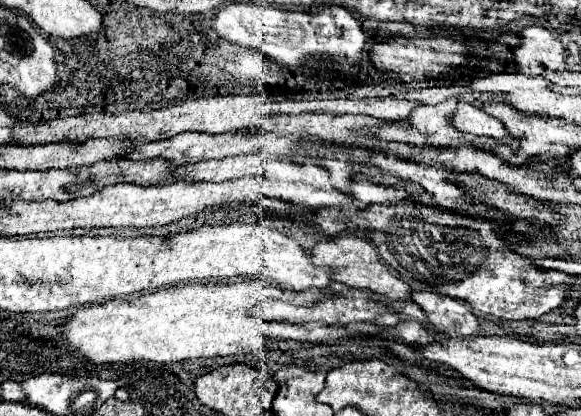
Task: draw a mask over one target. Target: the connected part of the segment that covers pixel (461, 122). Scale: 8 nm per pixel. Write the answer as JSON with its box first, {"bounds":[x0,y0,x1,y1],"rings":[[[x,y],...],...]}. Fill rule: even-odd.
{"bounds":[451,102,517,150],"rings":[[[459,102],[457,104],[457,110],[451,118],[453,126],[461,132],[471,132],[471,134],[483,134],[483,136],[493,136],[497,142],[503,142],[503,144],[509,144],[513,150],[517,150],[517,140],[511,138],[507,132],[505,132],[505,126],[487,116],[485,112],[473,108],[471,104],[463,104]]]}

